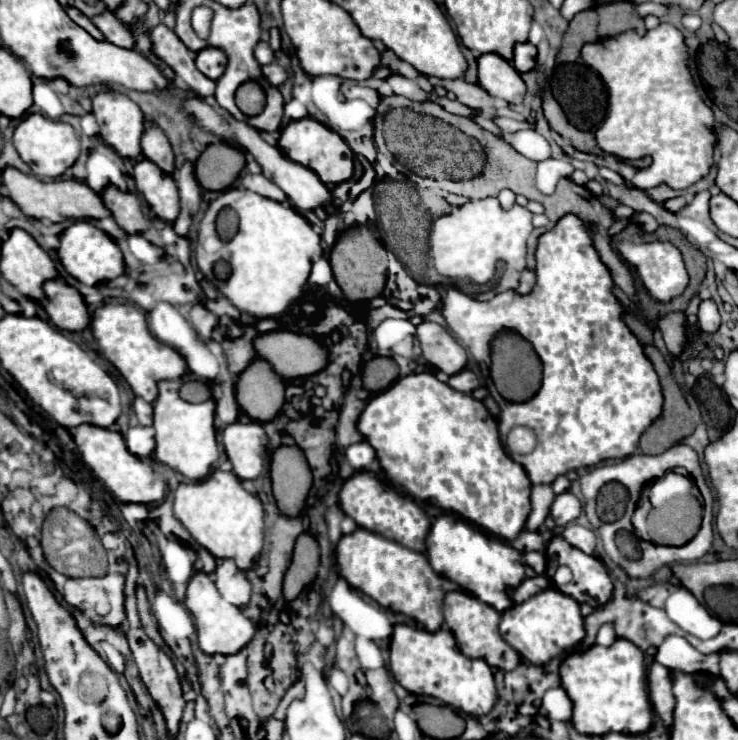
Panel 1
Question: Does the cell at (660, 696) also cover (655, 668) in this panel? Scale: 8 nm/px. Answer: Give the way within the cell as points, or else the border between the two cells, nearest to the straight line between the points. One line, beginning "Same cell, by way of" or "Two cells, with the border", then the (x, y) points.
Same cell, by way of (654, 682)

